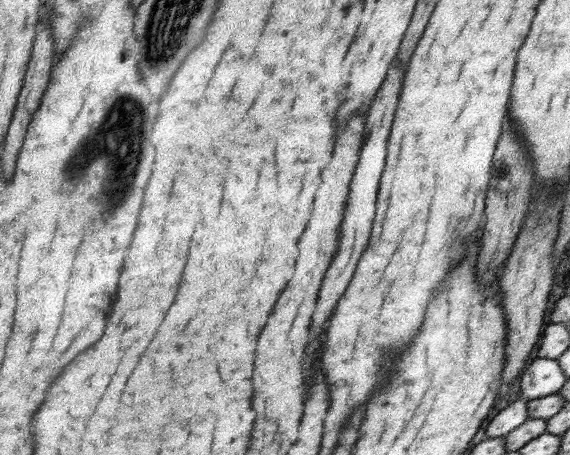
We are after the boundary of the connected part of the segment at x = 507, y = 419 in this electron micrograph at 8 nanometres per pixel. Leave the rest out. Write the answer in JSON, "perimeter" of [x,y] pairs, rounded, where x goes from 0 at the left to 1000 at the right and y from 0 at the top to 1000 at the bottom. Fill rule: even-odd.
{"perimeter":[[[919,873],[909,875],[898,888],[870,910],[851,943],[856,963],[882,960],[895,947],[912,938],[928,916],[925,910],[925,881]]]}

